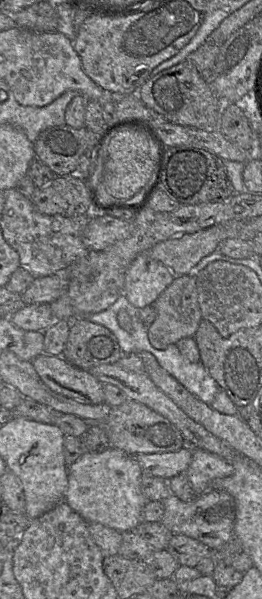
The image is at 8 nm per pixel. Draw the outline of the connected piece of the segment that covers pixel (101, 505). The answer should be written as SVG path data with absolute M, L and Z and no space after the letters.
M109 447L101 453L84 452L68 467L68 487L64 501L87 523L99 523L121 533L134 531L141 523L141 512L147 503L141 492L142 470L136 459Z

